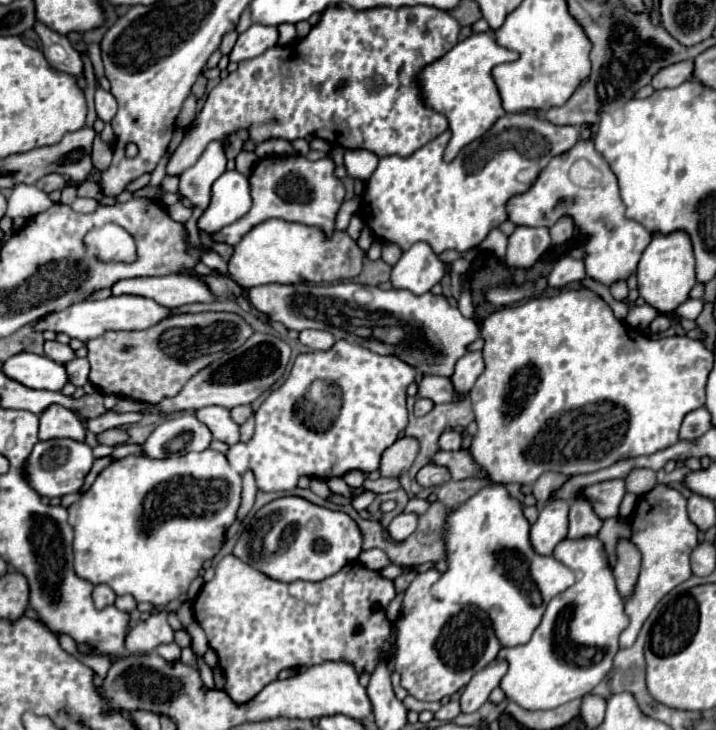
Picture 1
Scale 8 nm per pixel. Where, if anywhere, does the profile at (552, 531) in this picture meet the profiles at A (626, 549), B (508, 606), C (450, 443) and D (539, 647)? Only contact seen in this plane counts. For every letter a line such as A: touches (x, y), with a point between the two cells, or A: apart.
A: apart
B: touches (533, 545)
C: apart
D: touches (557, 545)

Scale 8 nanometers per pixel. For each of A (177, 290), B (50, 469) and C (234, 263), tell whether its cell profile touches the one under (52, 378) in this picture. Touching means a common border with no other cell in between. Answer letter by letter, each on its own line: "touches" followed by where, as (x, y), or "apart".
A: apart
B: apart
C: apart

